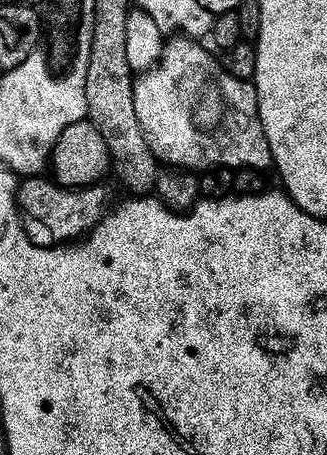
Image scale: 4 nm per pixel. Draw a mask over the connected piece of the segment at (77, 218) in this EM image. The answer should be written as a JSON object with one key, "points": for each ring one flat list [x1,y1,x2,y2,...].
{"points":[[41,174,23,178,18,184,18,216,24,233,36,245,53,247,65,245,82,238,101,221,108,210,105,186,95,185,75,189,62,187,53,178]]}

